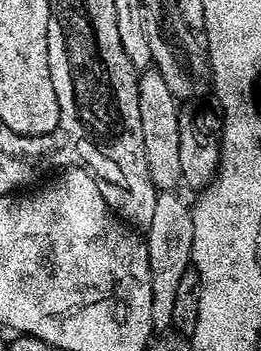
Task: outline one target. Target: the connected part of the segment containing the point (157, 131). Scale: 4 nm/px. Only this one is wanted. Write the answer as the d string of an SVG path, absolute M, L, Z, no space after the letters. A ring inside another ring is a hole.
M145 69L137 80L139 89L139 121L143 124L143 153L147 157L147 173L158 192L173 191L182 186L183 168L179 162L179 121L182 112L177 111L179 101L167 89L156 69Z

